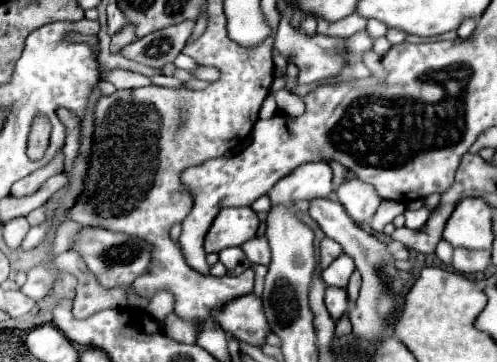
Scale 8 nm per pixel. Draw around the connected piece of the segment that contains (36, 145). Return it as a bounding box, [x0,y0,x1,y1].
[27,118,51,160]

